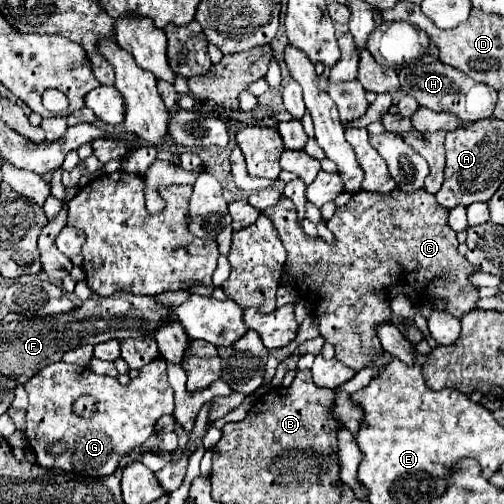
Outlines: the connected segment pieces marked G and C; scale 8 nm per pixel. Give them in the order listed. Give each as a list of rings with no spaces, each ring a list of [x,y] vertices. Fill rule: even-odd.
[[[162,359],[144,365],[128,385],[120,385],[114,377],[96,375],[86,367],[60,361],[28,379],[24,389],[30,399],[26,415],[28,443],[38,457],[38,465],[80,471],[90,477],[114,473],[122,455],[140,447],[154,433],[156,419],[174,411],[174,393],[166,381],[166,363]],[[84,391],[90,391],[98,399],[98,411],[90,421],[72,413],[74,399]]]
[[[394,189],[390,195],[360,191],[352,195],[328,221],[328,229],[336,235],[334,247],[308,237],[300,229],[290,199],[282,199],[264,213],[274,221],[288,251],[290,285],[312,305],[320,335],[334,345],[336,359],[354,371],[364,369],[374,355],[382,353],[376,325],[390,319],[390,297],[404,293],[414,303],[440,297],[448,301],[446,311],[458,319],[472,311],[478,301],[478,291],[468,281],[468,271],[474,271],[474,267],[456,251],[458,239],[448,227],[448,211],[424,189],[414,193]]]

